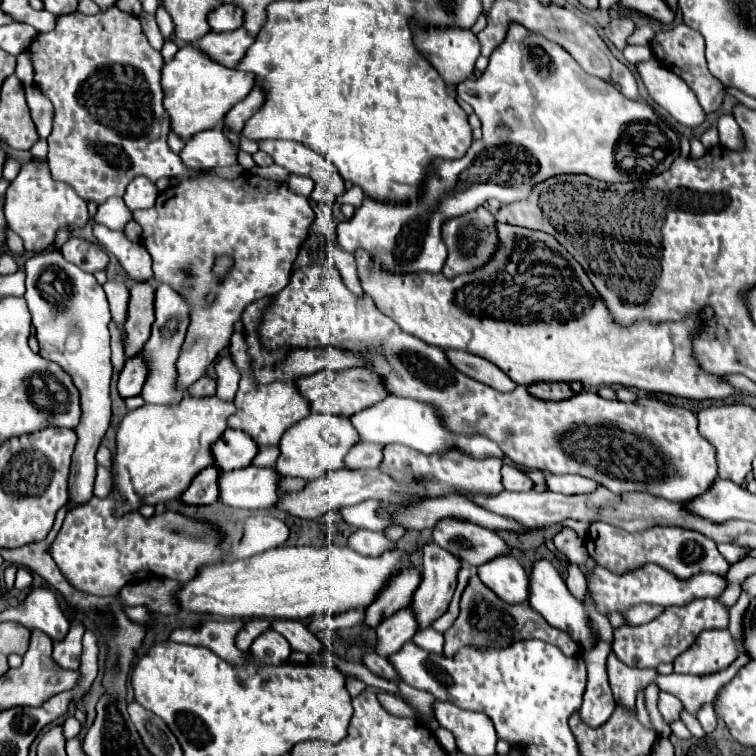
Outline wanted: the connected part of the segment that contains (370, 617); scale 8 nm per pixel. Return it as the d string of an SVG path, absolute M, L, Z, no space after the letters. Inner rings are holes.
M410 554L410 560L414 562L412 570L404 570L398 576L394 576L388 586L384 588L384 592L380 592L380 596L366 608L366 616L362 626L366 628L376 628L380 624L380 620L386 620L388 616L396 614L396 610L406 608L412 600L412 592L416 590L416 586L420 584L420 568L418 568L418 556Z

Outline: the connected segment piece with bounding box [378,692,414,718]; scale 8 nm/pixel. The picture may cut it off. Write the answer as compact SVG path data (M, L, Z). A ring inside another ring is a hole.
M380 692L380 694L378 694L378 700L380 700L380 704L382 704L388 712L392 712L394 716L410 716L410 718L414 718L414 710L412 710L406 702L402 702L398 696Z

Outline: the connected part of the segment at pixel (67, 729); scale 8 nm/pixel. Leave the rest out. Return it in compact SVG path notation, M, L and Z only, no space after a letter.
M68 716L68 720L64 722L62 730L64 730L64 738L66 738L66 740L72 740L72 738L76 738L76 736L80 734L82 724L80 724L80 722L78 722L74 716Z

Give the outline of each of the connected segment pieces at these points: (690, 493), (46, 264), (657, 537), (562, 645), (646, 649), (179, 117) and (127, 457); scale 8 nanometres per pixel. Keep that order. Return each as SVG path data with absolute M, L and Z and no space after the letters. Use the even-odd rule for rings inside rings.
M310 228L302 248L306 252L312 252L312 264L304 268L294 268L288 286L280 290L276 296L272 296L272 302L262 312L258 324L258 338L264 350L278 350L282 346L332 346L358 352L364 358L362 368L368 368L372 374L376 374L382 388L386 388L388 394L432 404L436 408L436 414L452 432L482 434L494 440L504 450L506 458L530 470L542 470L548 474L574 474L574 470L580 470L580 476L592 478L600 486L606 486L616 494L648 492L652 496L676 502L700 496L716 480L716 452L698 434L698 420L690 410L660 402L650 396L640 396L632 404L620 400L612 402L600 398L596 392L580 392L562 402L546 402L530 396L526 386L516 386L512 392L504 394L486 384L480 384L470 376L456 372L456 368L448 364L448 358L444 356L442 348L430 346L420 338L406 334L396 322L392 322L376 308L376 302L366 292L364 296L352 296L352 292L348 292L346 284L342 282L338 268L332 264L330 258L324 256L324 248L328 248L328 244L330 242L320 230Z
M44 250L26 260L26 302L32 314L32 324L36 328L36 338L40 342L40 354L56 364L60 364L74 380L76 388L80 390L82 400L82 422L76 428L78 444L72 456L72 472L68 480L68 510L78 508L80 504L86 504L92 498L94 478L96 478L96 448L100 446L100 440L110 424L110 376L112 376L112 364L110 364L110 308L106 294L102 286L96 282L94 274L84 272L76 268L74 264L66 262L64 256L60 256L60 250Z
M590 526L588 536L590 538L586 538L586 548L590 558L594 558L596 564L608 568L610 572L628 572L644 564L660 564L668 568L668 572L676 572L680 580L688 580L688 576L694 576L696 572L716 572L726 576L730 570L730 564L716 550L714 540L708 540L708 536L680 526L660 526L634 534L620 532L614 526ZM614 530L618 532L618 538L614 538Z
M472 576L468 580L464 594L462 594L460 616L456 618L454 626L444 634L444 640L446 640L444 642L444 656L454 656L466 644L488 648L488 646L508 646L510 642L528 640L528 638L538 638L538 640L550 642L550 644L558 646L566 656L578 654L576 642L566 632L550 626L528 604L504 604L492 590L488 590L488 588L484 588L484 584L480 584L478 576Z
M692 600L684 608L664 608L660 616L642 626L620 626L614 630L612 650L620 662L632 668L658 668L660 664L672 662L680 652L692 646L696 636L702 630L710 628L726 628L728 626L728 610L718 600Z
M184 46L176 52L176 56L164 64L162 68L162 90L164 90L164 108L170 116L170 130L180 138L188 140L196 132L216 128L226 112L254 86L252 74L244 74L238 70L224 68L204 56L194 46Z
M188 394L174 408L144 404L142 408L130 410L116 432L116 454L112 458L112 492L120 498L120 504L114 508L114 516L122 516L132 510L138 512L144 504L156 506L178 498L188 488L192 478L212 464L210 448L226 430L226 420L232 412L236 412L232 402L222 402L216 396L194 398Z

